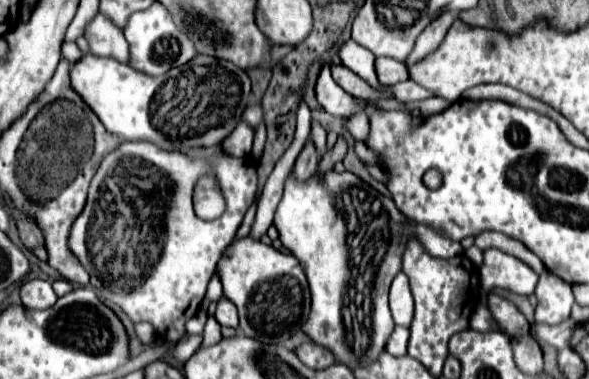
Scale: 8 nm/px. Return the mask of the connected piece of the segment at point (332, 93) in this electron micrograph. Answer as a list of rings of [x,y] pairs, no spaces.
[[[323,67],[323,69],[321,69],[321,75],[319,75],[319,79],[317,79],[315,91],[317,91],[317,101],[319,101],[319,105],[321,105],[327,113],[331,113],[331,115],[339,115],[339,117],[349,119],[349,117],[353,117],[353,115],[357,115],[357,113],[367,113],[367,115],[371,115],[371,113],[375,113],[375,111],[381,111],[379,105],[373,105],[373,103],[369,103],[369,101],[365,101],[365,99],[357,99],[357,97],[345,93],[345,91],[333,81],[329,67]]]

